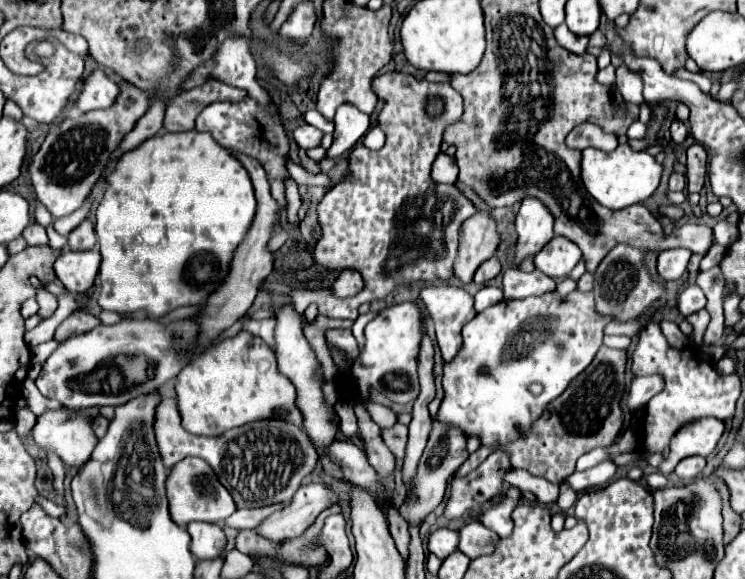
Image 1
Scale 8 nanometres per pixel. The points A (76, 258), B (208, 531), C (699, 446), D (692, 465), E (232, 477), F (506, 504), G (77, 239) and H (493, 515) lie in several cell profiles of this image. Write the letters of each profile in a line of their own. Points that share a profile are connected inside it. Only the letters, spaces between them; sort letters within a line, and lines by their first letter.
A
B
C
D
E
F H
G

